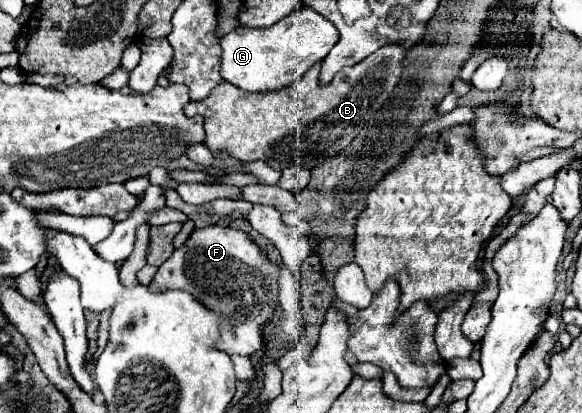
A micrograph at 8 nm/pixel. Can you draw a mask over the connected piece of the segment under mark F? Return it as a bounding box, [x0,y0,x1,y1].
[150,226,282,356]

